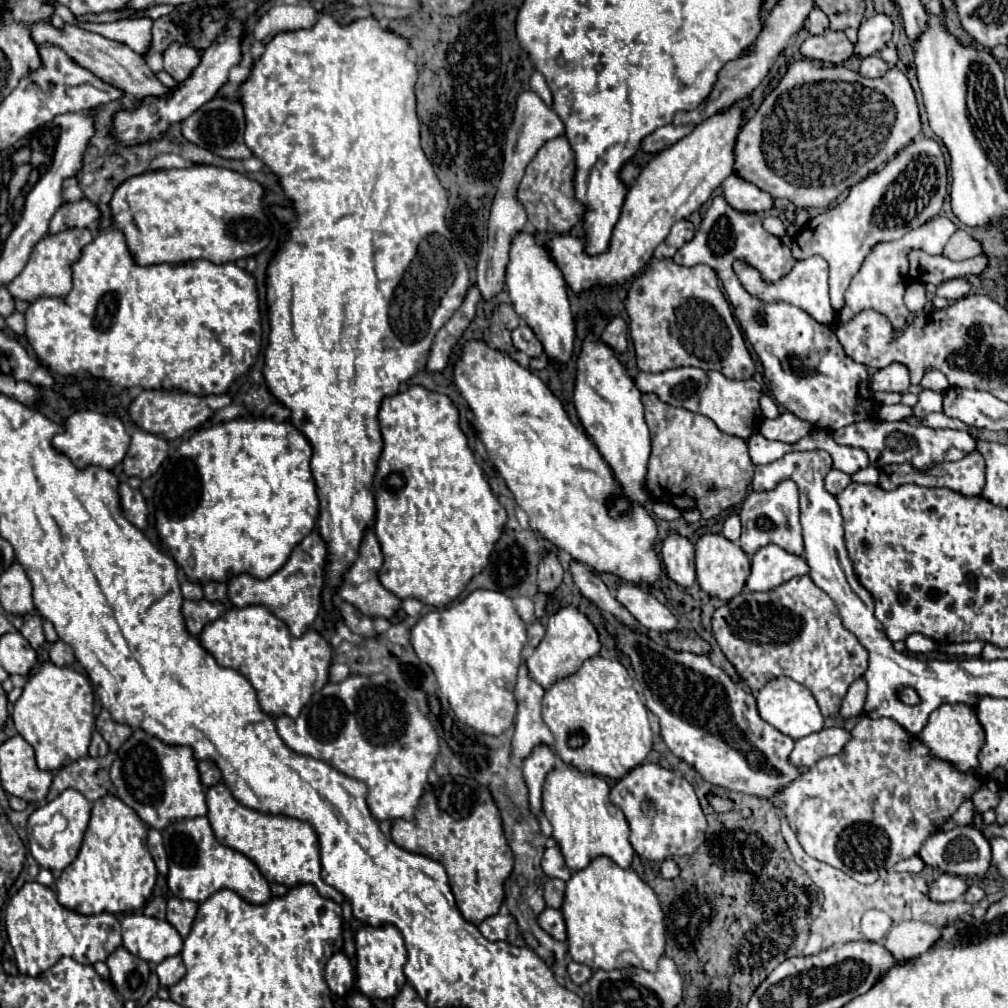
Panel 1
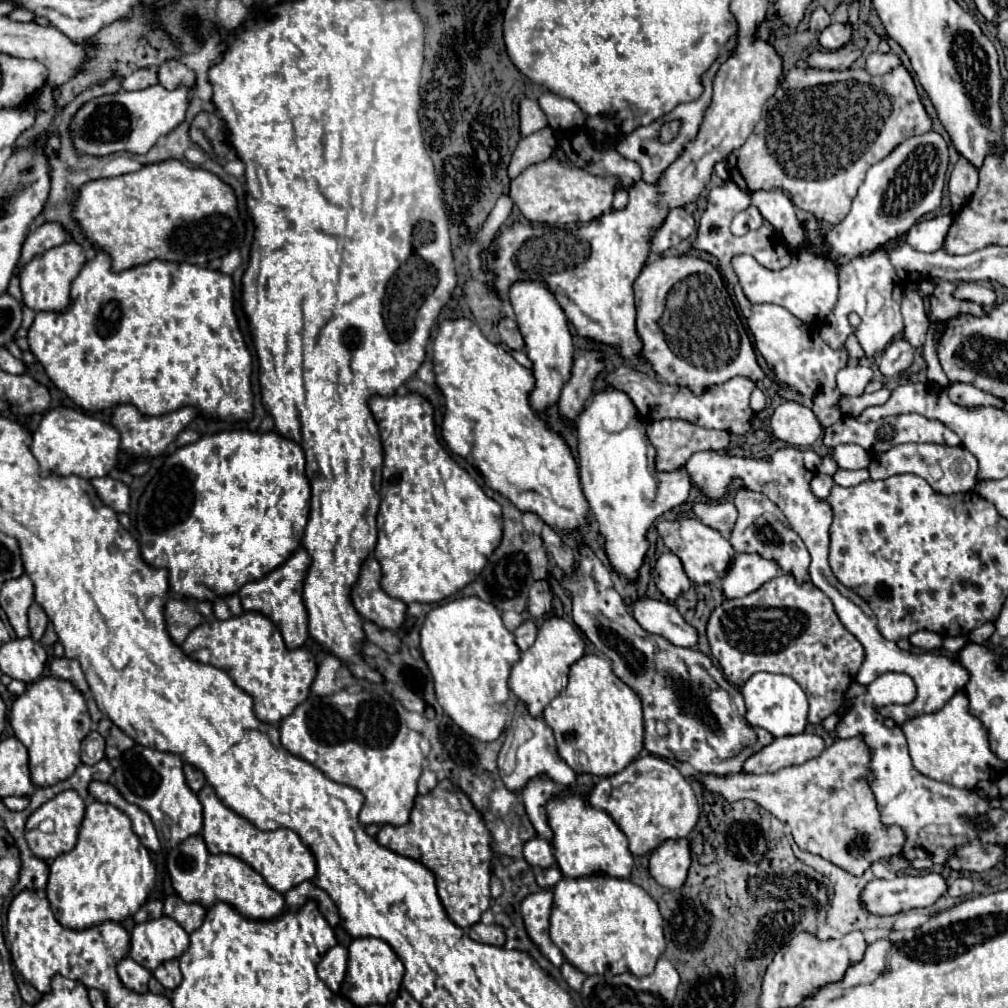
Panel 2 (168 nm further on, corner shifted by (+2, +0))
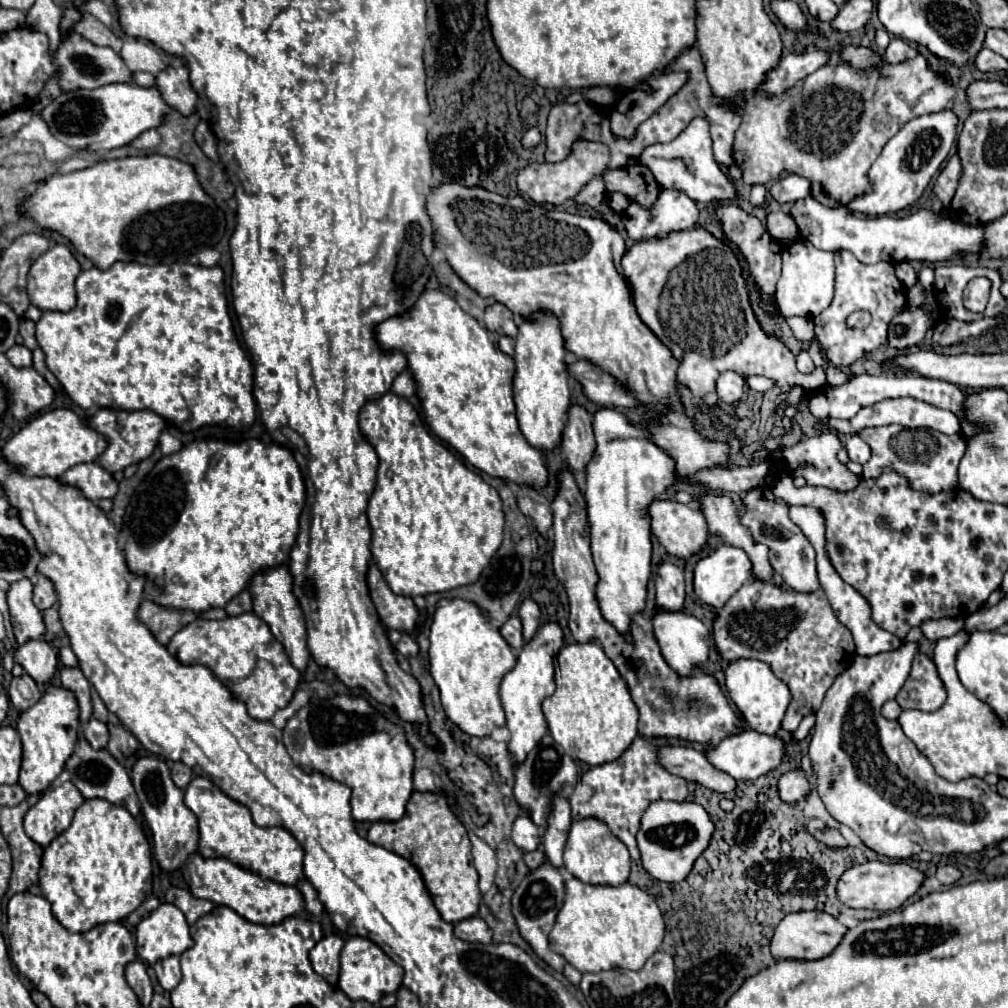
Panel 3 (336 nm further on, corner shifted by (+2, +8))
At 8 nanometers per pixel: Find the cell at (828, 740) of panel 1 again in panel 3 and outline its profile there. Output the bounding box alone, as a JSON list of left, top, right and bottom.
[703,730,785,780]

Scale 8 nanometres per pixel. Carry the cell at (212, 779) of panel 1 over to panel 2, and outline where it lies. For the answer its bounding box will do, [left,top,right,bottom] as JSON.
[183,764,205,792]

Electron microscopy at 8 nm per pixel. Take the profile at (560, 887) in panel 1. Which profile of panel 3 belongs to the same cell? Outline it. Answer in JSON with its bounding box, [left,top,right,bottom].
[523,848,545,870]

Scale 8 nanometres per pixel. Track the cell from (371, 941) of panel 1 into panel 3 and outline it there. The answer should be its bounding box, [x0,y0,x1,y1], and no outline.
[339,938,403,1004]

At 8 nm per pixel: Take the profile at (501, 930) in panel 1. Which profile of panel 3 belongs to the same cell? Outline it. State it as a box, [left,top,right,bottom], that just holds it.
[453,916,493,944]

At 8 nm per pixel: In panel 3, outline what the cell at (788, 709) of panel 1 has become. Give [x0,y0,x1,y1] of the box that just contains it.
[725,658,789,734]

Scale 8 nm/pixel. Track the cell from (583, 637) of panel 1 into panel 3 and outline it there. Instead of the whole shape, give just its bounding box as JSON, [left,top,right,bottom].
[499,624,563,766]

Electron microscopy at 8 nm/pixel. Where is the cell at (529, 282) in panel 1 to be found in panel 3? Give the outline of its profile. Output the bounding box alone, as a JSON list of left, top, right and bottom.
[513,312,571,452]

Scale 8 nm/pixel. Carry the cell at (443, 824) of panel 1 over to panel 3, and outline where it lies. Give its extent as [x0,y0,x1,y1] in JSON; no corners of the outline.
[367,792,481,924]

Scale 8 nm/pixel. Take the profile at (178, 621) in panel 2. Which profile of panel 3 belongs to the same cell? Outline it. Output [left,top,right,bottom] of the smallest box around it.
[137,600,183,644]

